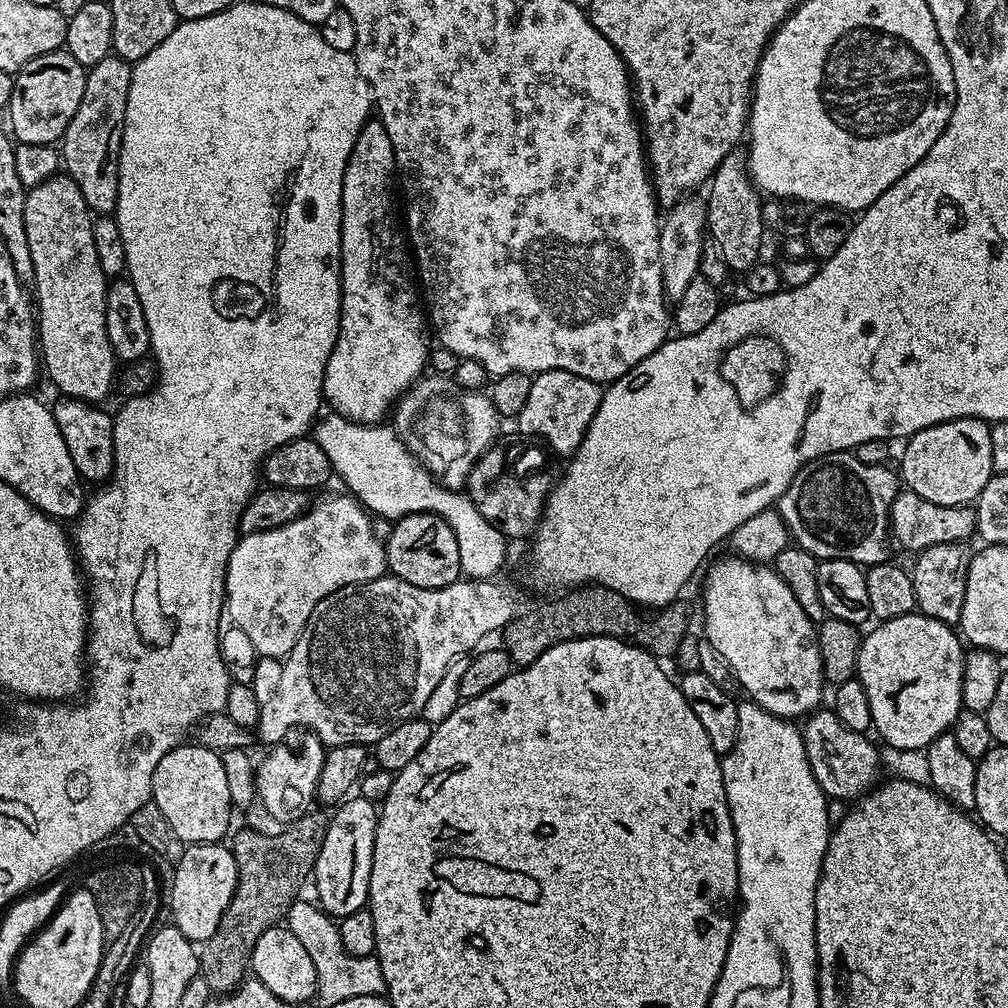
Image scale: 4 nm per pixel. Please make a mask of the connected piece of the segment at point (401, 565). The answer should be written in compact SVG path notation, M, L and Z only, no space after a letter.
M419 512L395 521L384 544L387 571L419 588L445 588L461 579L458 538L441 516Z

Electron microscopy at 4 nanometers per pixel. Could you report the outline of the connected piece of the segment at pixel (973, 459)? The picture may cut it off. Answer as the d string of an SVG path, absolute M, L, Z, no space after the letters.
M962 418L935 424L907 437L905 444L908 445L900 456L899 475L907 491L918 494L926 502L934 502L938 506L971 505L979 500L986 482L994 475L990 462L990 427L985 421Z

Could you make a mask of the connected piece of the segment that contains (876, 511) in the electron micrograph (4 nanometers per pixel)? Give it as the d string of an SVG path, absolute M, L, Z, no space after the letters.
M851 451L826 454L802 466L778 501L789 537L817 561L846 558L861 566L889 563L892 503L902 488L890 469L882 464L866 466Z

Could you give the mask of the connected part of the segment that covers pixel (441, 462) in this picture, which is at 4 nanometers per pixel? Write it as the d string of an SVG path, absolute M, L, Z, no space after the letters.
M425 374L396 401L394 405L394 427L406 447L413 456L424 465L424 469L440 481L444 488L460 490L467 485L470 470L483 458L488 449L497 443L496 435L500 432L502 418L492 405L491 395L475 392L472 388L463 388L444 376Z

